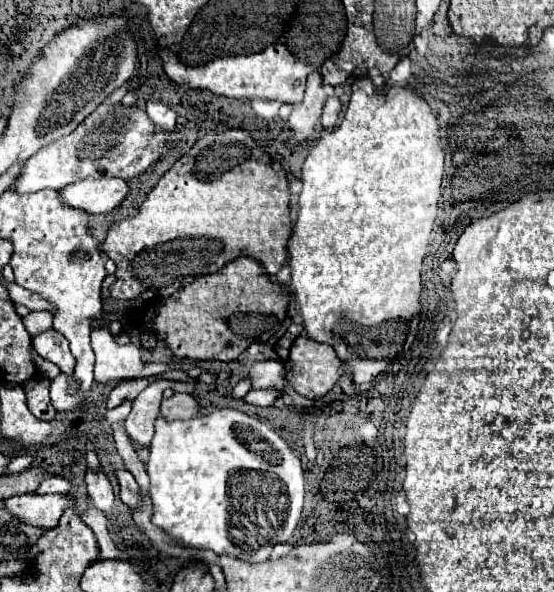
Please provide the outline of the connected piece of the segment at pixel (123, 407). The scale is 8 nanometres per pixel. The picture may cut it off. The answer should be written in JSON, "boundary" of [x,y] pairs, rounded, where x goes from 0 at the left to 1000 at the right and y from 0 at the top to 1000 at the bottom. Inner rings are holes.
{"boundary":[[[224,679],[224,682],[217,682],[213,689],[206,689],[206,693],[199,693],[199,696],[191,696],[188,699],[188,713],[191,716],[209,716],[209,713],[217,713],[217,709],[224,709],[231,699],[235,699],[235,679]]]}

